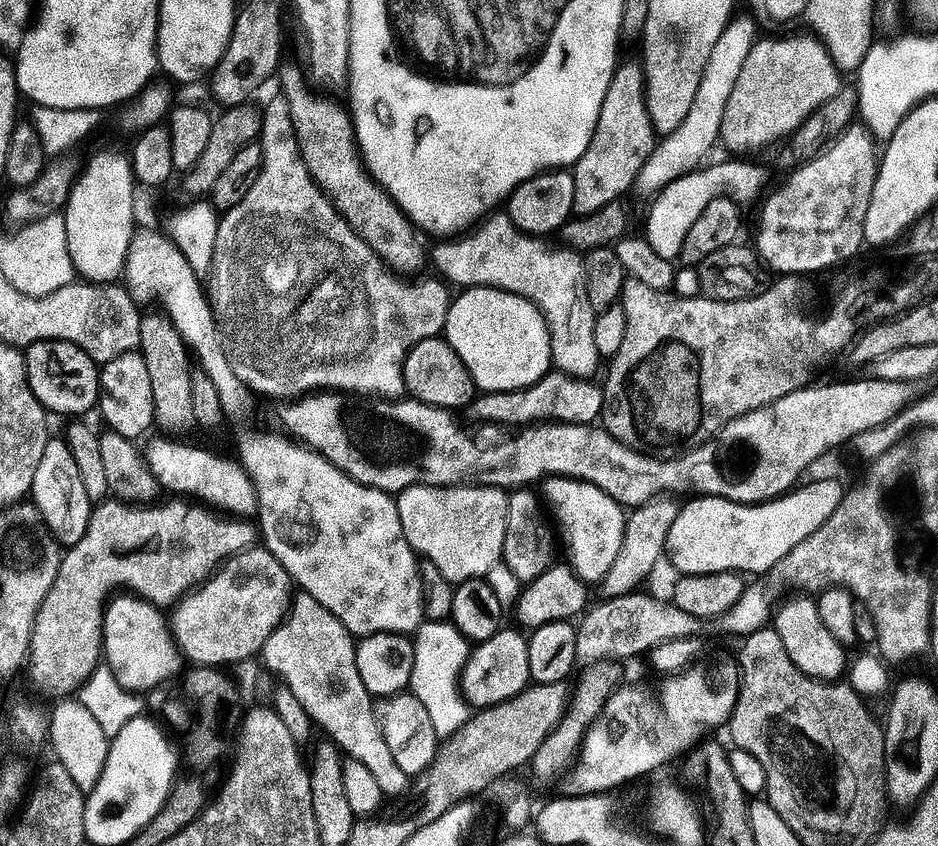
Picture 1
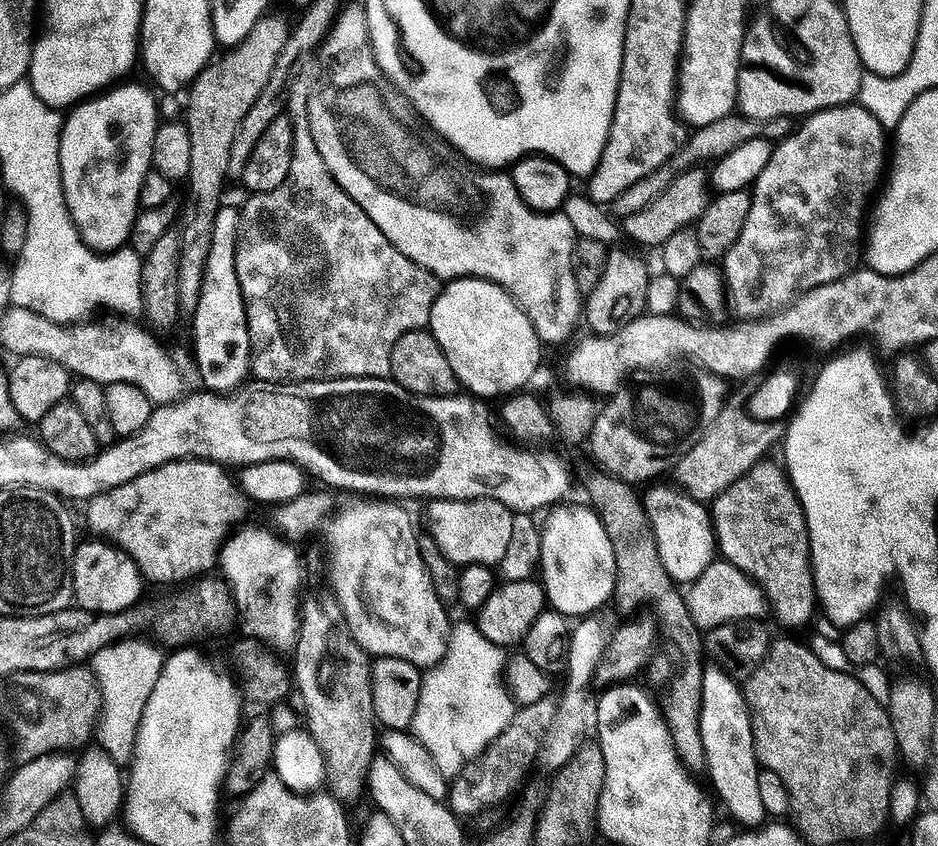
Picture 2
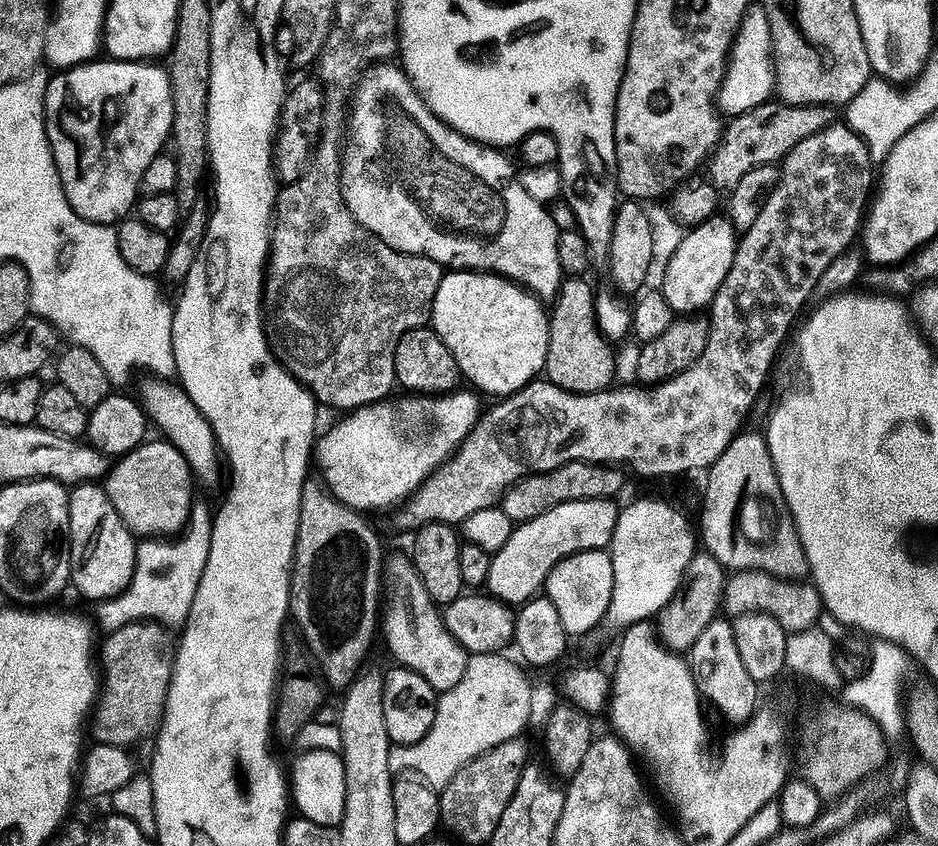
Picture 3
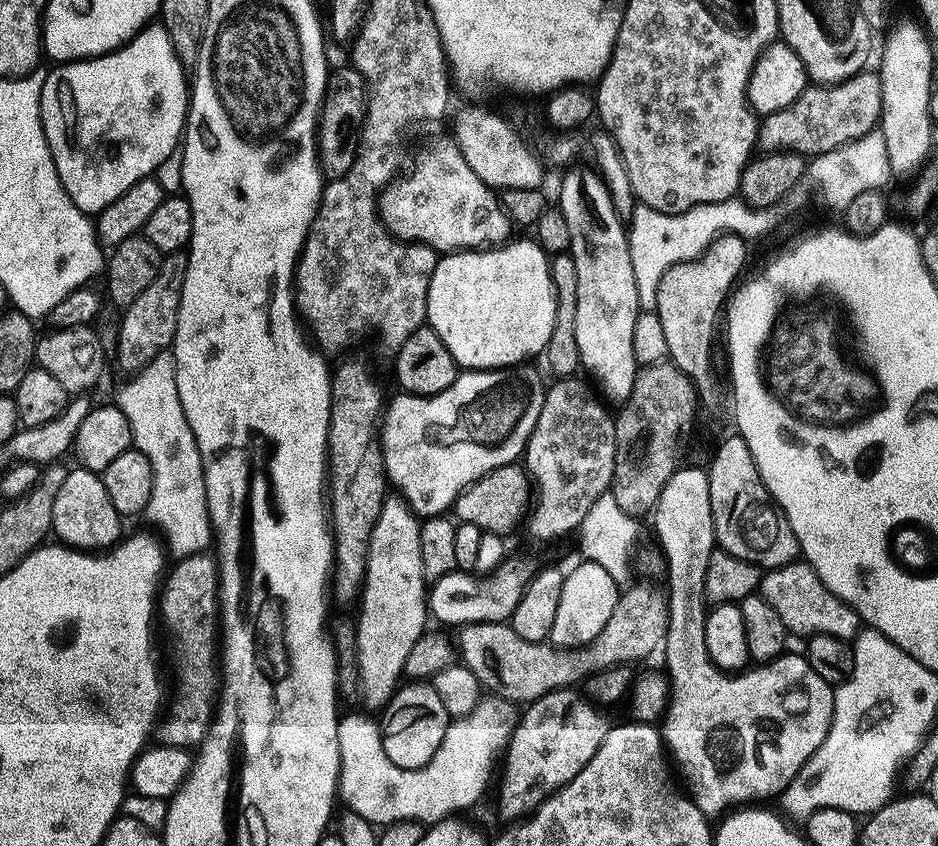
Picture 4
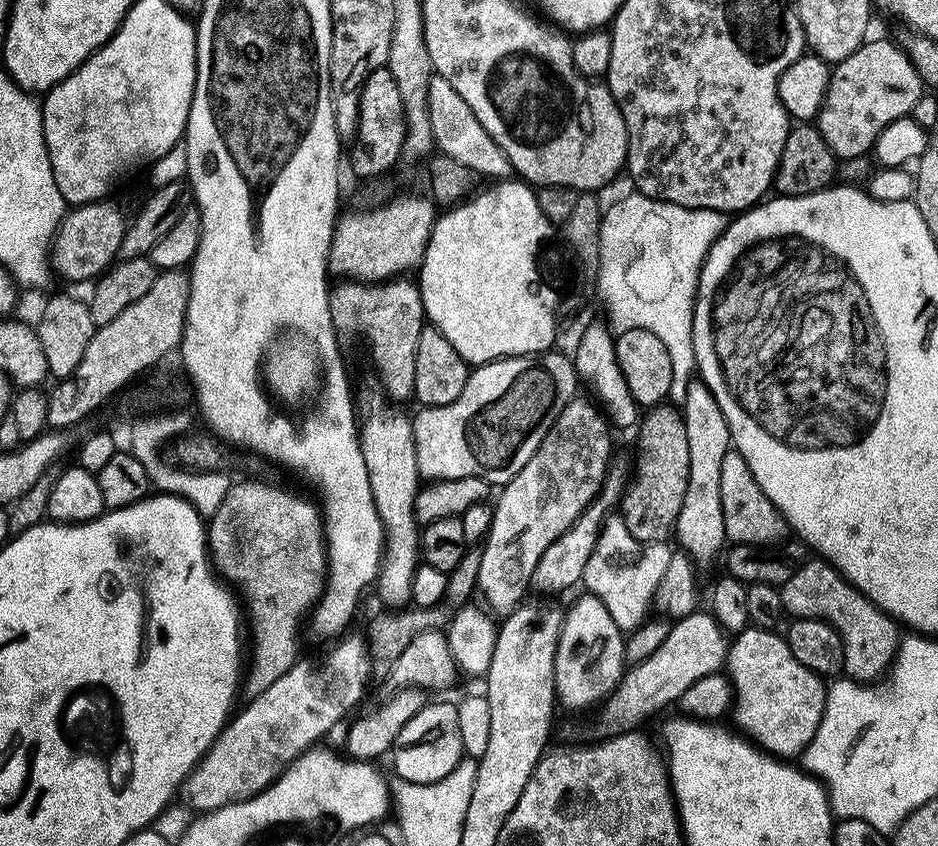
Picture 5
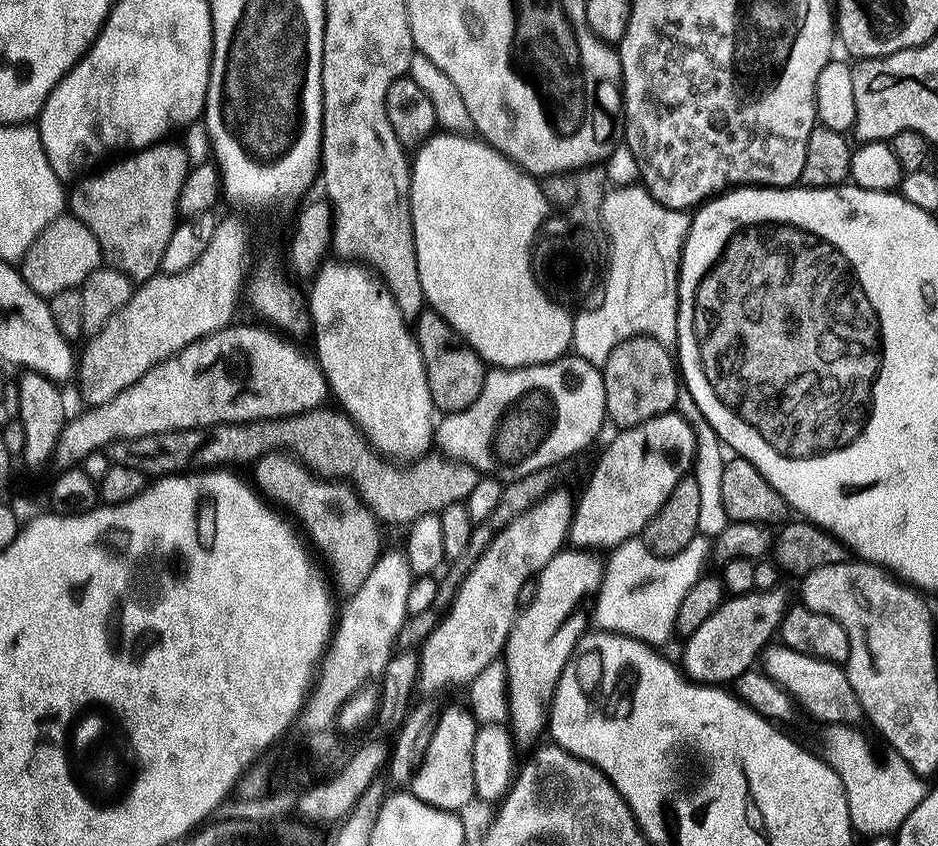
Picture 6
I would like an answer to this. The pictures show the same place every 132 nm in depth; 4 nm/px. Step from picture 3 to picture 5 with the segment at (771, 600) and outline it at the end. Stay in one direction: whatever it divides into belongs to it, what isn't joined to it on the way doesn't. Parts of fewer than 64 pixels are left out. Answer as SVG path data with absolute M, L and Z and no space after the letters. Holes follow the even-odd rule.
M819 558L809 559L801 568L797 568L794 578L790 578L790 582L780 589L780 597L789 617L821 620L838 630L846 650L844 671L849 677L879 681L896 661L896 652L900 649L902 639L901 625L874 602L870 602L870 598L863 596L831 564Z

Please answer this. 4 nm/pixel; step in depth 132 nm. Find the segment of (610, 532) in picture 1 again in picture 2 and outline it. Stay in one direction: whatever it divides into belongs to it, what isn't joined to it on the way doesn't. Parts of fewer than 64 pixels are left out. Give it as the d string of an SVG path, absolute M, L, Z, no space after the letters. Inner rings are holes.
M571 504L551 509L548 521L543 521L539 571L544 572L542 585L551 611L569 618L595 617L599 608L616 594L614 542L610 542L610 534L606 534L595 510Z

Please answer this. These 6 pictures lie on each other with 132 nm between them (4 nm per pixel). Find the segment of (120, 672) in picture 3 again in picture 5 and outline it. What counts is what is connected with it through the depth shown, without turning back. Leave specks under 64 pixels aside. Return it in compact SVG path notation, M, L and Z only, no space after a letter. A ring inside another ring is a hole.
M248 480L245 484L233 483L218 514L210 517L206 531L210 559L215 571L220 574L236 572L236 584L248 599L246 612L252 615L252 640L250 636L246 696L248 692L249 701L257 700L266 694L266 690L270 690L270 686L274 686L274 682L282 678L280 668L290 671L301 659L300 619L309 615L310 609L321 599L328 582L328 549L322 516L317 505L315 508L310 501L300 496L290 496L272 484Z

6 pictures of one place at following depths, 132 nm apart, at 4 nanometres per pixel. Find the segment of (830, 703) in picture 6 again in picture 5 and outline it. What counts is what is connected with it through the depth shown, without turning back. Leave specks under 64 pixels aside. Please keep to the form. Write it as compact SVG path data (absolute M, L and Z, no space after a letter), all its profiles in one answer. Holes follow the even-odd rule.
M749 627L728 649L727 675L734 693L735 727L755 747L785 762L803 757L824 717L828 688L790 651L787 639L772 630Z

